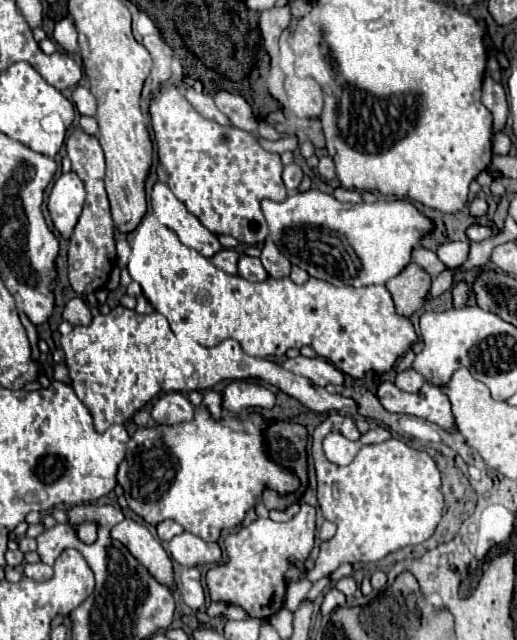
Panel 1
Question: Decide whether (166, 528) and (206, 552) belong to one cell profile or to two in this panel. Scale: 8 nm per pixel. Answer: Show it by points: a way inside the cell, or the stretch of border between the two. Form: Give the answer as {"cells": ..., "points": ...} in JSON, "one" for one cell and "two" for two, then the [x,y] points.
{"cells":"two","points":[[165,544],[167,542],[170,542],[174,537],[176,537],[176,535],[181,535],[185,530]]}

